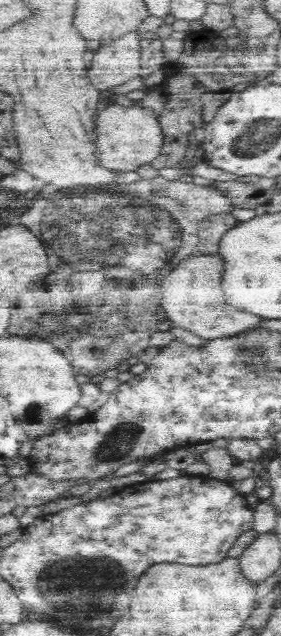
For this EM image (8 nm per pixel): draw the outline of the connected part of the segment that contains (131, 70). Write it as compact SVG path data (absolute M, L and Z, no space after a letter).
M127 32L94 52L89 71L92 85L103 92L137 78L141 68L141 35Z

